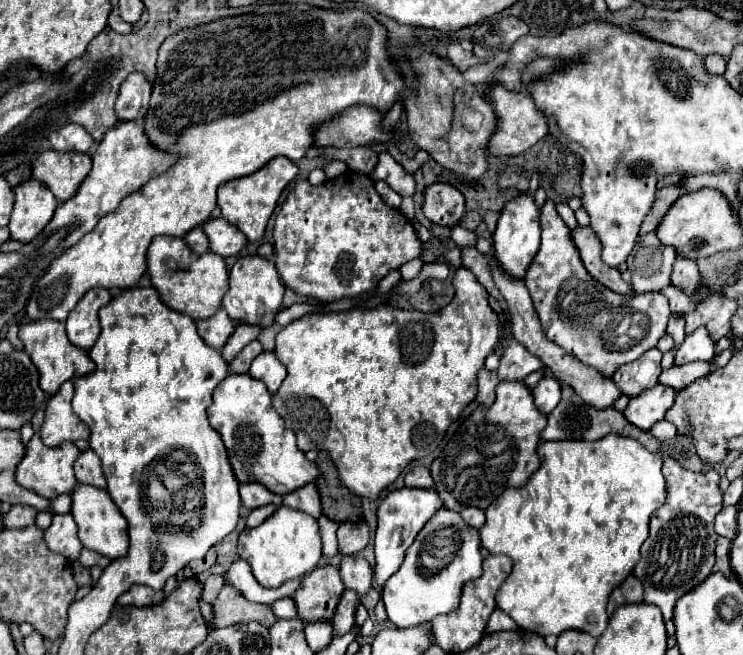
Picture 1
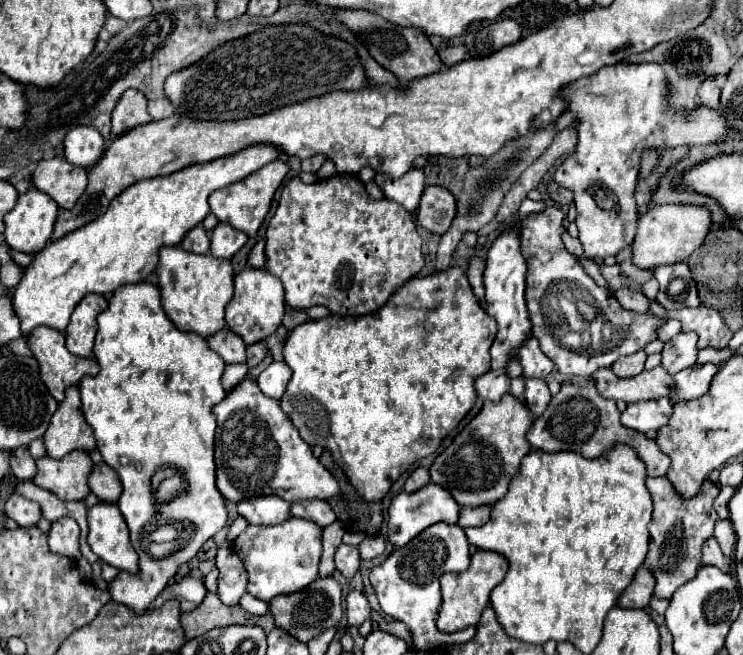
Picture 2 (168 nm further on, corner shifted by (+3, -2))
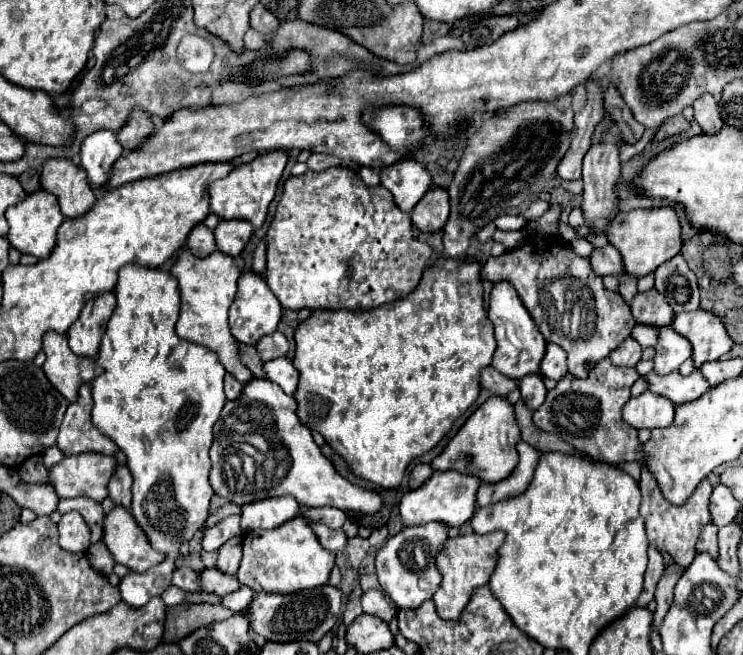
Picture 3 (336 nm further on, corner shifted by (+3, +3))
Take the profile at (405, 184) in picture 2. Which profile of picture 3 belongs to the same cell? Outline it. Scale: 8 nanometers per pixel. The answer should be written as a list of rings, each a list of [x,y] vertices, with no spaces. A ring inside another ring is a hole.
[[[407,157],[381,171],[381,185],[393,193],[399,209],[409,213],[431,187],[431,175],[417,159]]]

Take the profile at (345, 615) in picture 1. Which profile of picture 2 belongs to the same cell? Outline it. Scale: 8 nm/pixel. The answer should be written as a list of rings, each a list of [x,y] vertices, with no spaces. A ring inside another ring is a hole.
[[[351,592],[347,596],[347,624],[361,626],[365,620],[371,618],[371,606],[363,592]]]

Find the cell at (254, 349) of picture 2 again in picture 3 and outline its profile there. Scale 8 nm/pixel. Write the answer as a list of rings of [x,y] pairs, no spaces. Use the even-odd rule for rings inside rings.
[[[275,331],[275,333],[265,335],[263,339],[259,339],[255,347],[259,351],[261,361],[271,361],[271,359],[277,359],[277,357],[285,357],[287,355],[289,341],[279,331]]]

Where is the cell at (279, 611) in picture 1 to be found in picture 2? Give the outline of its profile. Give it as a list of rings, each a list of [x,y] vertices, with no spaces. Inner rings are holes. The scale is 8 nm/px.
[[[245,592],[245,594],[241,596],[241,606],[243,606],[243,610],[247,610],[249,614],[267,614],[267,608],[269,608],[267,602],[253,598],[249,592]]]

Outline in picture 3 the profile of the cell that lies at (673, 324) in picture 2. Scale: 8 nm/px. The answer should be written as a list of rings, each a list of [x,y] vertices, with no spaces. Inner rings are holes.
[[[635,325],[635,327],[633,327],[633,339],[635,339],[637,343],[641,343],[643,347],[651,347],[651,345],[655,345],[655,343],[659,341],[659,331],[661,331],[661,329],[657,329],[657,327],[649,329],[649,327],[645,327],[645,325]]]

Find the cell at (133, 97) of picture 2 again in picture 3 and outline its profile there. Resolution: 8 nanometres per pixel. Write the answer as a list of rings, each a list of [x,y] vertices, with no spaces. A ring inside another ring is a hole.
[[[135,107],[131,109],[131,115],[127,117],[125,125],[117,133],[117,141],[125,151],[131,151],[131,149],[137,149],[153,133],[153,129],[155,129],[155,123],[149,117],[149,113]]]

